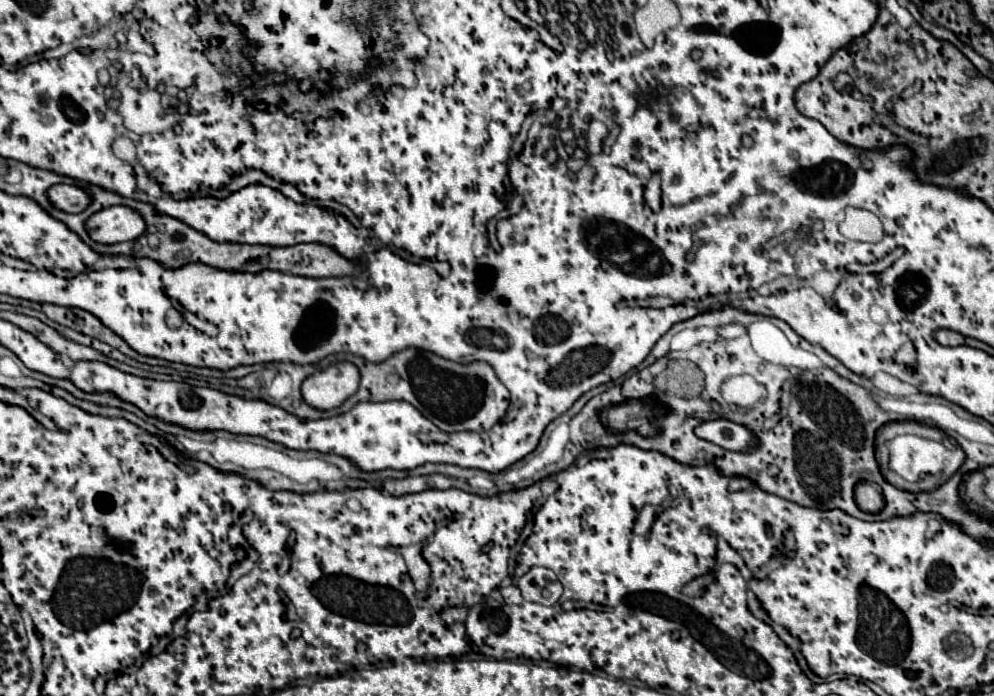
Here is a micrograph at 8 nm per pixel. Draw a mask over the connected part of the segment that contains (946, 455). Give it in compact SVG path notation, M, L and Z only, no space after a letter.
M898 436L888 442L888 450L890 468L908 482L922 480L930 474L942 474L944 482L964 462L964 452L960 448L948 450L940 442L918 436Z

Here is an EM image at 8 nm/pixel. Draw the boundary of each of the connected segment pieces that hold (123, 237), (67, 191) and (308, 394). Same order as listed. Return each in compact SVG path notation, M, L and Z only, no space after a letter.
M112 206L92 214L86 220L88 236L98 244L116 244L136 240L144 232L144 220L132 212L132 208Z
M56 184L46 190L48 200L62 212L68 214L78 214L88 206L88 194L76 186L68 184Z
M338 362L302 382L302 398L316 410L338 408L350 398L360 382L360 372L348 362Z

